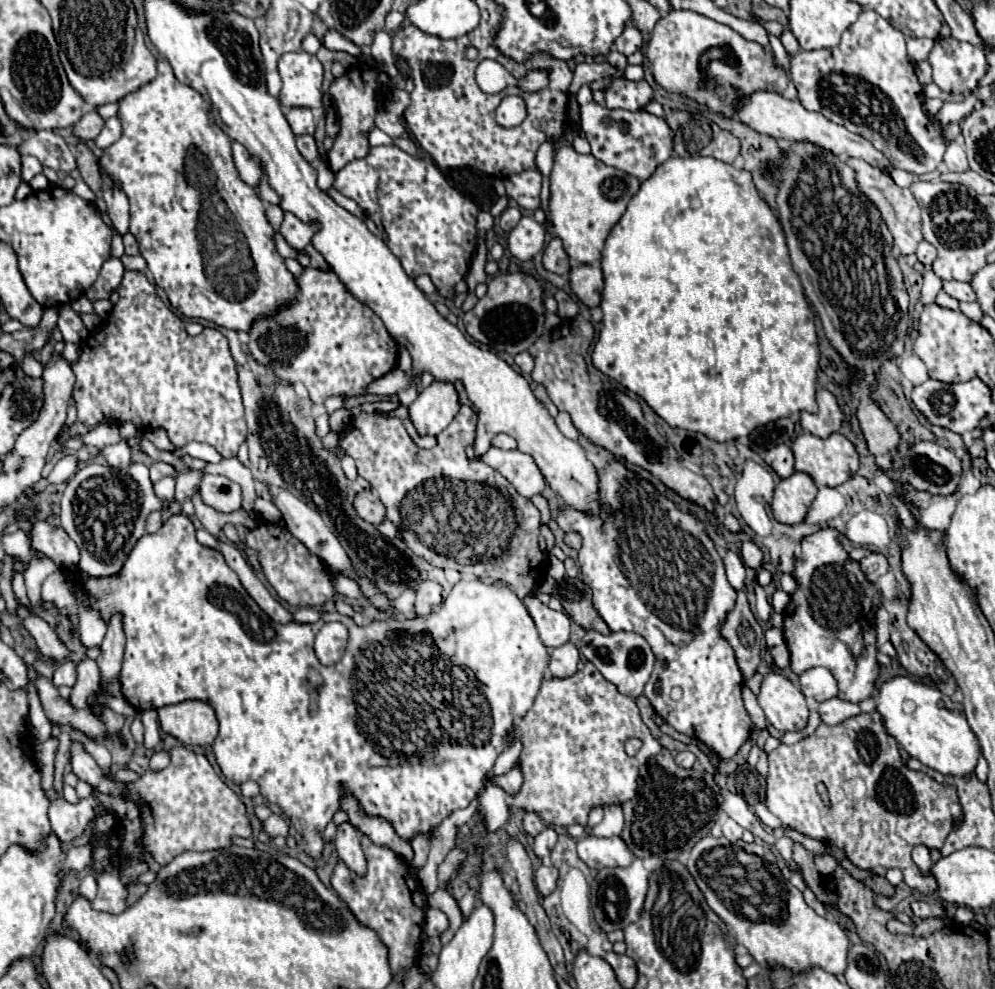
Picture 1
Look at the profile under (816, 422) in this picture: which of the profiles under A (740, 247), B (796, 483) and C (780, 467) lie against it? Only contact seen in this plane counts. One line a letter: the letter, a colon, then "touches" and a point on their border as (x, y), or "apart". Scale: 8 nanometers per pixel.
A: touches (815, 402)
B: apart
C: apart

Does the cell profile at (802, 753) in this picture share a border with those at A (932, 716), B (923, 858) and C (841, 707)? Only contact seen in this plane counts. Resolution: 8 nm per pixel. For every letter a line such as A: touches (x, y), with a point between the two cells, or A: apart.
A: touches (887, 732)
B: touches (915, 862)
C: touches (840, 722)

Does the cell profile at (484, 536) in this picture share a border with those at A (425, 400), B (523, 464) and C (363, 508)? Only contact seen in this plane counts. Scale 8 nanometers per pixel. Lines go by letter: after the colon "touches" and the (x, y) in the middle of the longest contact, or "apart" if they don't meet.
A: touches (450, 422)
B: touches (505, 478)
C: touches (380, 500)

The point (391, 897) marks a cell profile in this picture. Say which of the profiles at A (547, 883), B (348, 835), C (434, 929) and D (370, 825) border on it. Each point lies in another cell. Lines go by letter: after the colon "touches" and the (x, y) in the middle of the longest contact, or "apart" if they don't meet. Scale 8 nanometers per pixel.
A: apart
B: touches (364, 857)
C: touches (424, 922)
D: touches (389, 848)

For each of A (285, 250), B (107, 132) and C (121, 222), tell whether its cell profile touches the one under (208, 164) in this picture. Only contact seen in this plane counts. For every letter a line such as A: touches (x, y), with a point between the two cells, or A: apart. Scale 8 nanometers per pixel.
A: touches (275, 246)
B: touches (118, 138)
C: touches (128, 204)

